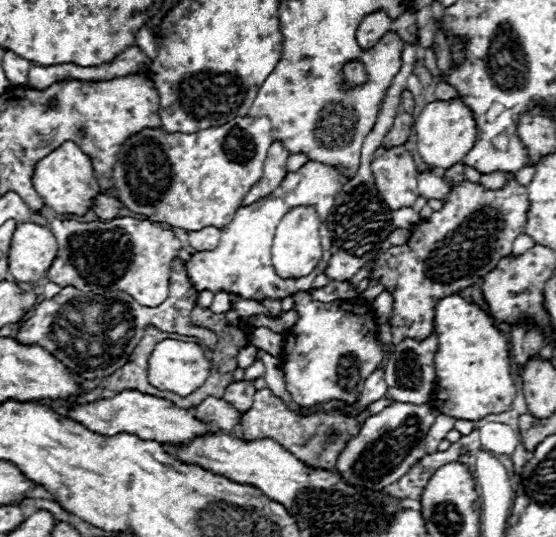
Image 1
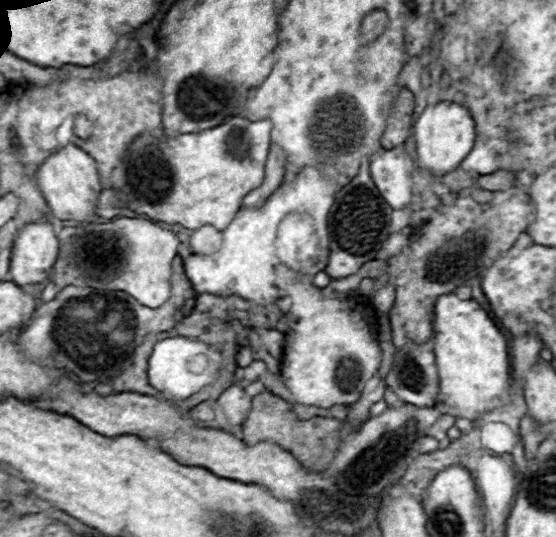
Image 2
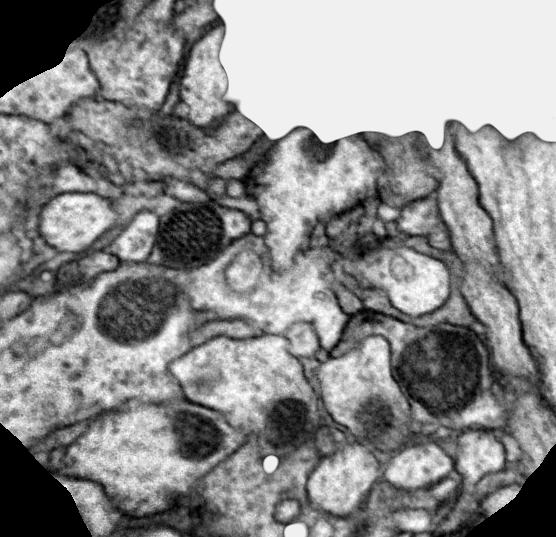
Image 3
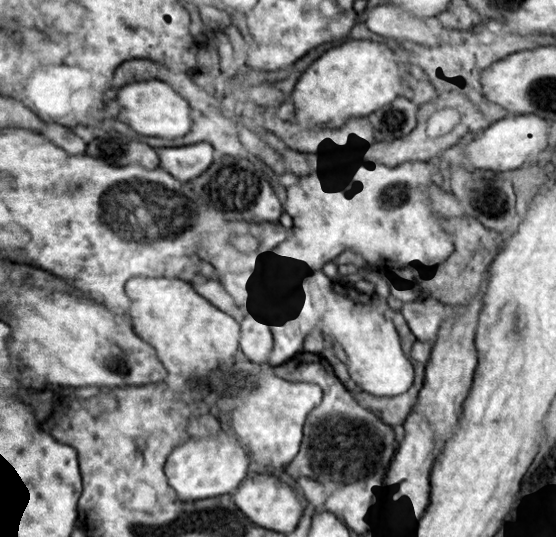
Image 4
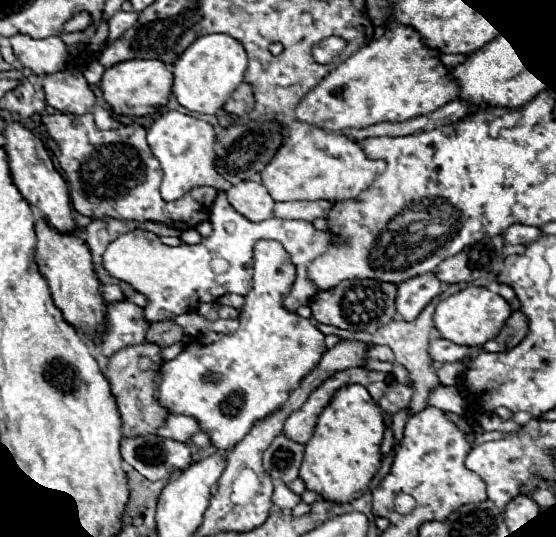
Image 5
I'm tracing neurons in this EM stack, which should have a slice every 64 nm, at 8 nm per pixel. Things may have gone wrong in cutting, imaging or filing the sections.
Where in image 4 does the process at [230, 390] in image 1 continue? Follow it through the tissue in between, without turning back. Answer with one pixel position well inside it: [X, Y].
[425, 317]

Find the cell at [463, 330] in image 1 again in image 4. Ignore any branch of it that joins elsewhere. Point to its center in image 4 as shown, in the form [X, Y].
[354, 79]

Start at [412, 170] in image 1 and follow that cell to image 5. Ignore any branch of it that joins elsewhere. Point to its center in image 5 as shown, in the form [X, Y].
[412, 296]

